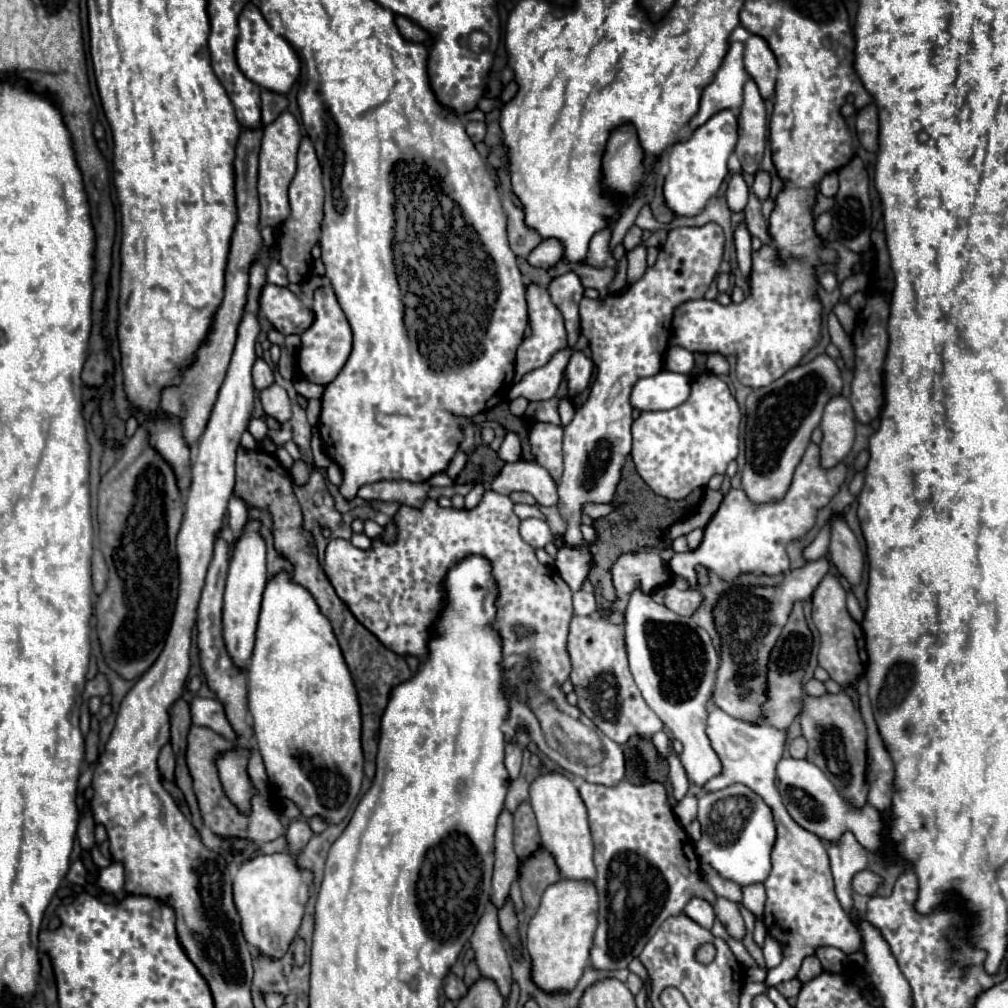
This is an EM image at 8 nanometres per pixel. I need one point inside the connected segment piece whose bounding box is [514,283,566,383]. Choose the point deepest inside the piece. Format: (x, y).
(548, 336)

